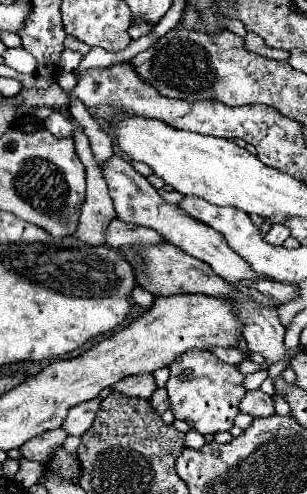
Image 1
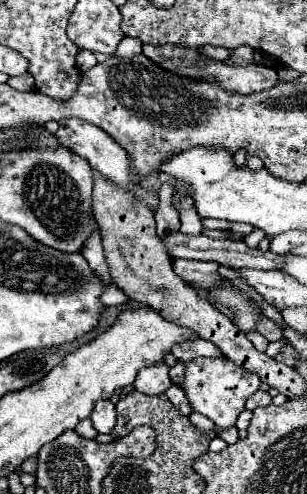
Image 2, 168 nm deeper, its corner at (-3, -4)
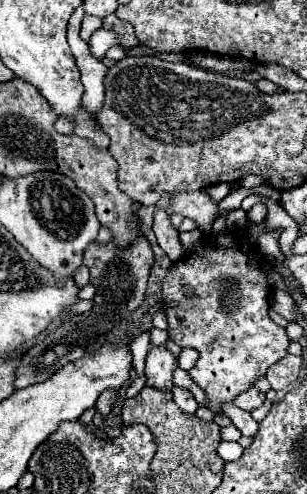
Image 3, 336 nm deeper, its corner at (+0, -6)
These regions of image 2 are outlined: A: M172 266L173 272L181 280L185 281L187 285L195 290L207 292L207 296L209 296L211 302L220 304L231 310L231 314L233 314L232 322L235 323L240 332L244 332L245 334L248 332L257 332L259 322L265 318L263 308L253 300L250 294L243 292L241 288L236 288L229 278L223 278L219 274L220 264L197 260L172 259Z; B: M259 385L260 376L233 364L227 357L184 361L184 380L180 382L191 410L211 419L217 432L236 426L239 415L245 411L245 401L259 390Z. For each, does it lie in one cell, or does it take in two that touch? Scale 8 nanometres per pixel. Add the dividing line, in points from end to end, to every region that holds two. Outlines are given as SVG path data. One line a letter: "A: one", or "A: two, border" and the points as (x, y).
A: one
B: one

